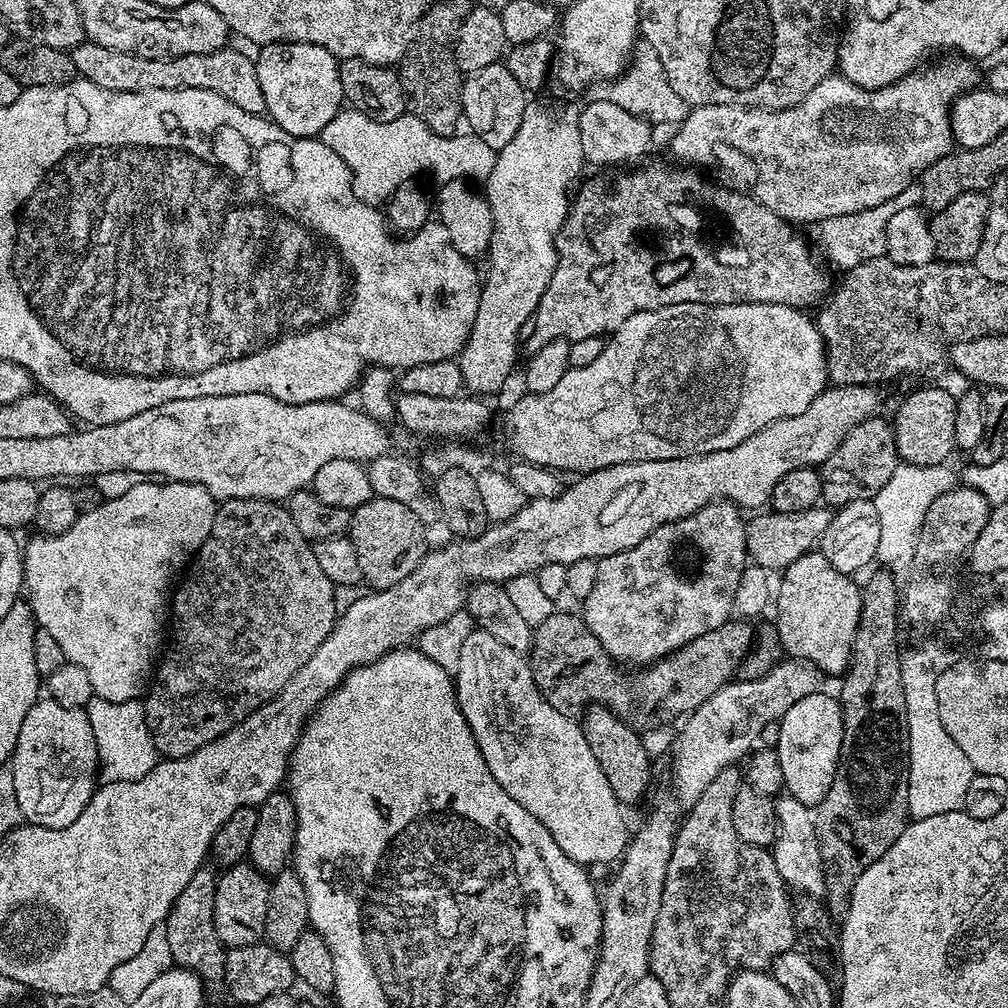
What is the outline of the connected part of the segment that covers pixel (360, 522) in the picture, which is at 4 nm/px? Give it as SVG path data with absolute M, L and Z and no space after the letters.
M373 495L372 499L358 506L352 512L350 539L354 542L354 550L358 550L358 566L362 566L363 583L372 590L389 588L402 578L414 574L426 553L429 551L426 525L410 510L410 506L402 506L402 502L394 502L390 498Z

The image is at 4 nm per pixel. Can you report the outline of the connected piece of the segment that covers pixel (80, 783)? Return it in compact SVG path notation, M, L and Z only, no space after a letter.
M51 698L37 699L22 722L10 765L21 817L43 828L70 826L98 787L96 743L87 711L58 706Z

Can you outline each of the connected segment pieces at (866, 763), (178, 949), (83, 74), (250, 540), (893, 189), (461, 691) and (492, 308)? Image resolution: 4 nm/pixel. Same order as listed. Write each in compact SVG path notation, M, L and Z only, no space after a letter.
M877 570L868 581L863 581L860 597L862 610L858 630L852 643L852 661L843 673L844 685L838 691L840 709L844 715L844 737L840 761L834 782L814 809L818 850L824 863L824 895L826 907L833 914L848 911L848 899L857 878L876 860L894 846L902 830L910 823L908 814L908 723L906 722L906 694L900 673L901 649L896 649L896 626L901 625L900 597L892 573Z
M208 866L199 868L194 878L190 878L186 890L178 894L174 906L168 911L168 919L163 924L170 942L173 965L189 968L209 985L219 985L224 978L226 949L220 943L218 930L214 930L214 894L218 876L215 871L212 873L210 868Z
M85 42L71 49L70 55L79 79L94 82L94 86L102 86L106 90L115 92L179 88L214 90L222 94L222 98L234 102L234 106L242 106L242 110L253 114L264 112L262 86L258 86L255 60L246 58L244 54L238 54L231 46L219 48L210 54L186 54L169 60L155 60Z
M254 498L223 501L216 509L216 517L206 542L191 561L186 575L179 581L170 601L170 639L155 669L154 679L142 700L146 726L157 753L169 760L194 754L194 750L214 742L222 734L238 726L250 714L254 714L254 710L258 710L266 701L275 698L284 689L286 682L290 682L292 675L314 655L318 646L322 646L322 642L332 633L338 619L335 606L336 590L336 585L330 582L330 578L326 578L325 572L318 566L318 558L314 558L312 544L298 531L298 526L294 526L294 518L290 518L283 503Z
M960 54L949 57L937 64L929 63L885 88L863 88L845 76L833 74L822 78L802 102L789 108L743 108L737 104L693 107L673 131L676 133L672 136L672 152L684 166L708 164L713 160L717 170L729 176L739 191L747 192L762 206L796 226L815 225L835 216L882 206L882 202L890 202L902 194L938 158L953 151L952 104L959 96L971 92L981 80L971 59Z
M475 630L463 643L454 683L458 706L498 786L502 786L518 806L534 814L576 864L593 866L619 861L630 839L630 828L624 825L625 809L614 798L614 790L610 790L610 782L606 782L606 774L602 774L602 766L594 759L579 723L573 717L558 714L558 710L542 698L532 677L531 663L521 653L510 650L510 646L502 646L498 638Z
M540 100L537 104L536 101L529 102L522 114L522 126L518 126L514 138L510 138L510 142L506 142L506 146L496 153L494 170L490 170L486 181L486 195L492 215L490 246L486 253L488 273L482 276L478 310L470 338L458 357L463 387L477 397L488 398L491 392L498 391L507 382L516 364L516 355L522 352L522 333L536 315L538 302L542 302L542 294L546 294L546 286L554 274L556 235L560 233L570 207L568 187L581 179L580 171L586 168L582 134L578 134L579 121L580 108L577 105L559 104L556 100Z

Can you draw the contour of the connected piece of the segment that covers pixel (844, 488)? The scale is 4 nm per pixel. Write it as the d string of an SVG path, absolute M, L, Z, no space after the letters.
M871 416L854 426L850 434L842 438L838 450L834 450L834 454L830 454L830 458L819 465L822 500L825 505L839 506L852 500L871 500L890 481L890 476L901 459L896 452L893 421L883 420L882 416Z

